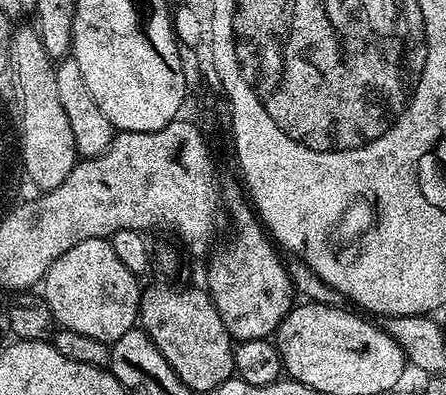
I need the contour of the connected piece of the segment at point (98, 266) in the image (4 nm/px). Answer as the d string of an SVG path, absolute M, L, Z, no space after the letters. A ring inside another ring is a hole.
M89 239L80 241L80 245L72 245L68 253L56 257L42 278L40 294L52 309L55 324L59 328L76 333L84 333L88 337L96 337L96 341L115 343L124 333L135 330L138 323L138 302L142 299L143 288L138 287L139 276L134 275L116 257L116 249L112 249L109 239Z

